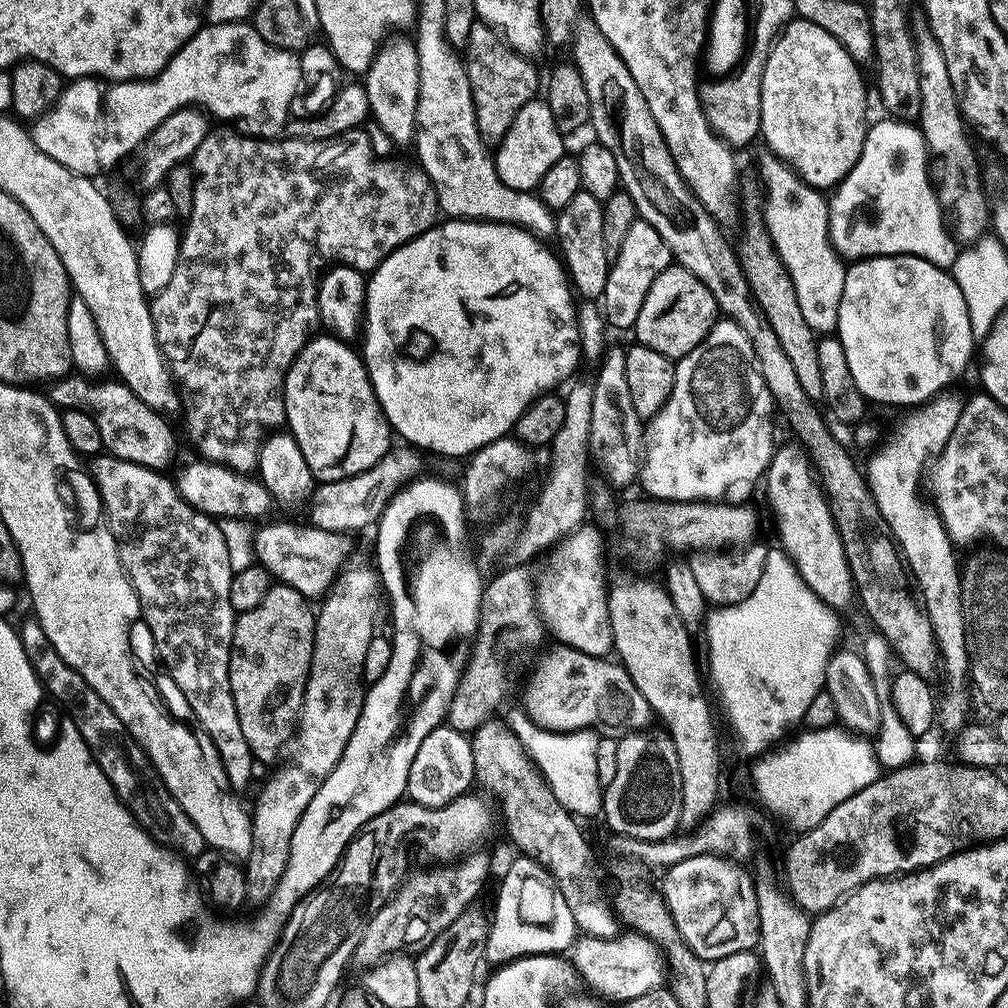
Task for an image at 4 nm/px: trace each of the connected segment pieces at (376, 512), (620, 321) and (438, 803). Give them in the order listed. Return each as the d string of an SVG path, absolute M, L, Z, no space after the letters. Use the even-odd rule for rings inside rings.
M398 446L391 449L370 470L334 482L321 481L309 495L309 523L322 530L351 534L356 530L373 527L380 519L392 493L404 487L419 472L421 456L415 449Z
M637 218L634 226L630 226L630 231L622 242L622 250L612 263L606 278L602 297L602 315L605 321L611 327L613 324L616 328L631 329L638 318L638 310L642 310L642 302L646 302L646 294L654 278L658 278L658 274L662 274L662 270L666 270L672 263L672 252L666 242L662 242L662 234L658 234L658 230L654 230L654 226L650 226L645 220Z
M441 726L430 730L414 762L410 762L407 799L426 807L444 807L447 803L467 793L476 780L474 754L465 733L460 733L456 726ZM452 727L452 728L448 728Z

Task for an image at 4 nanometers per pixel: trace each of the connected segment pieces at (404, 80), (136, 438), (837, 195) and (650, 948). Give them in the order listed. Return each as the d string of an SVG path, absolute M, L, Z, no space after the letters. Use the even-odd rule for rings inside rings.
M408 39L381 45L362 83L371 119L376 119L377 126L394 143L411 145L416 135L416 107L419 100L419 66L415 43Z
M67 374L67 375L61 376L59 379L53 379L50 384L50 386L52 386L52 389L50 390L47 389L46 395L48 399L51 400L52 403L56 405L57 409L63 410L66 408L77 408L78 410L82 410L83 412L90 413L92 417L94 418L94 422L98 422L98 431L102 433L102 442L104 443L104 452L107 453L107 455L117 456L118 458L122 458L126 462L134 462L135 464L140 464L142 465L143 468L155 468L157 470L164 470L164 467L166 467L167 464L171 462L172 455L174 455L176 452L176 436L174 433L172 433L171 428L163 421L165 419L159 413L156 413L155 411L153 411L152 408L141 407L140 399L138 399L138 397L135 396L134 393L131 392L128 389L128 387L126 387L124 383L121 382L119 379L111 378L112 380L98 380L102 378L96 378L96 379L93 379L93 380L96 380L93 382L93 384L91 384L91 382L88 381L87 379L91 380L89 379L87 375L84 375L84 374ZM100 408L136 408L136 409L133 410L132 416L126 417L125 420L112 420L109 422L109 424L107 424L107 420L104 417L104 412Z
M895 118L883 119L869 127L858 162L836 185L828 200L828 229L832 245L845 261L856 261L856 232L854 228L852 232L844 230L844 226L848 226L848 208L858 206L858 202L864 202L866 198L862 194L854 196L854 192L872 192L872 206L866 212L872 212L870 216L880 222L874 232L876 240L872 240L878 242L876 246L896 250L896 256L920 256L934 266L951 269L956 261L958 245L946 227L946 216L940 199L936 197L924 133L915 123ZM912 216L918 220L916 228L912 226Z
M635 930L613 936L611 940L581 935L570 952L570 960L581 980L597 997L623 1002L665 987L666 961L656 941Z

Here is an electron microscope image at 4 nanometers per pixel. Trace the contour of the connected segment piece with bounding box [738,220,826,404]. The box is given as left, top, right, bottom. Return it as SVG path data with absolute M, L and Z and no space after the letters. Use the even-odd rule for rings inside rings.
M756 220L746 232L742 246L738 248L738 257L753 299L764 313L764 319L778 336L778 342L790 360L803 393L811 403L821 403L825 399L823 385L826 383L826 377L819 373L823 361L818 350L816 333L806 324L806 318L799 309L797 295L794 294L793 283L785 274L763 221Z

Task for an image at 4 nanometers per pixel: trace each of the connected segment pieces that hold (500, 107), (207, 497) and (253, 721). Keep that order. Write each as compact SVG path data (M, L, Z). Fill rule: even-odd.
M477 22L474 25L466 45L467 52L466 67L476 107L477 125L485 141L499 142L506 130L510 130L514 114L518 114L526 102L537 99L536 87L540 84L540 76L532 65L533 61L511 48L491 24Z
M197 461L186 465L181 470L180 477L175 477L174 480L176 491L191 508L213 518L250 520L266 515L271 506L274 506L271 494L259 479L245 473L236 473L212 461Z
M279 582L269 587L267 594L254 606L236 617L232 649L230 650L230 690L234 698L234 710L238 714L238 726L242 726L242 738L250 746L253 761L275 765L284 747L293 743L300 723L300 711L304 705L304 691L308 671L312 665L312 651L316 645L316 612L310 600L290 585Z

